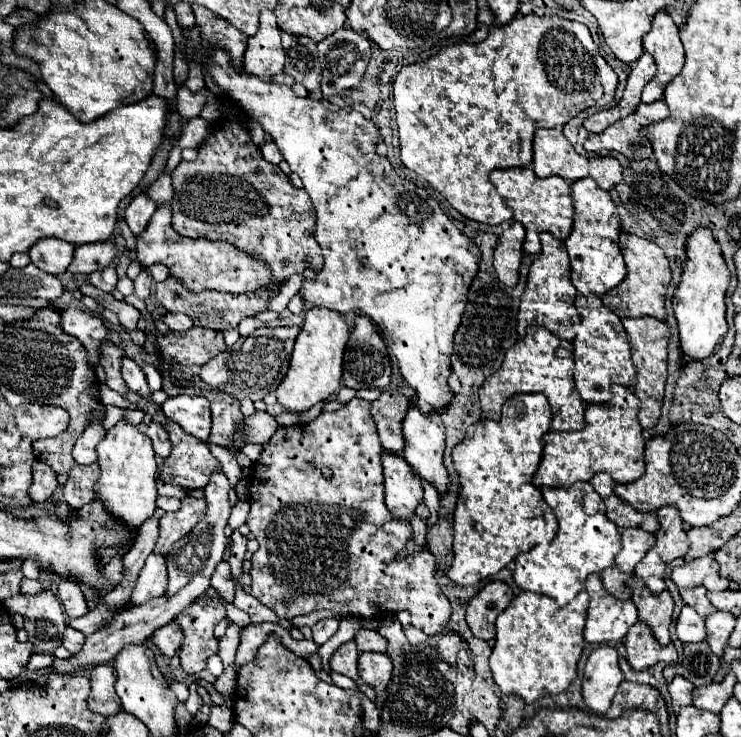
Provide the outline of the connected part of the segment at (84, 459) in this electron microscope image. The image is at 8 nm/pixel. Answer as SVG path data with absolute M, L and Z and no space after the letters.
M91 423L83 435L77 439L75 447L73 447L73 459L79 463L79 465L91 465L91 463L97 463L97 443L105 437L105 431L101 427L101 423Z

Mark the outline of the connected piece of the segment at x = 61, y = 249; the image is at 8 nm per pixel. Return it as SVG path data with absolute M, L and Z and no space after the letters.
M43 239L31 247L29 257L39 269L43 269L51 275L61 275L67 271L73 251L75 251L75 245L71 245L67 241Z

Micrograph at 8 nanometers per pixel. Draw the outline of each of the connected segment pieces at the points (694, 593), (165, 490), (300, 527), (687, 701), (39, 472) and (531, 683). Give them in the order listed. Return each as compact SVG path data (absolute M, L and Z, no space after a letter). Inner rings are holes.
M703 587L681 589L679 593L681 593L683 601L685 601L687 605L691 605L691 607L701 615L701 617L709 617L711 613L717 611L717 609L709 603L709 599L707 599L707 589L703 589Z
M157 479L157 495L159 497L177 497L177 499L183 499L187 493L179 487L171 487L167 483L163 483L161 479Z
M355 397L340 410L323 411L309 423L279 427L263 445L249 473L251 511L245 521L259 541L259 551L251 557L251 595L277 617L289 621L315 609L329 609L357 619L383 619L387 609L389 613L409 609L411 625L427 635L435 635L445 631L451 605L435 583L435 559L427 553L427 547L417 555L397 557L413 531L409 523L395 521L385 507L381 481L383 447L369 409L369 401L365 403ZM323 467L333 471L331 479L323 477Z
M675 677L669 683L669 693L673 701L673 709L679 711L685 705L691 705L691 693L693 693L693 683L687 681L685 677Z
M37 461L33 465L33 483L31 483L31 489L29 489L31 499L35 503L47 501L53 495L53 491L57 489L57 485L59 485L57 483L57 473L49 465Z
M531 591L519 593L497 617L497 637L491 653L493 681L503 693L521 695L527 703L543 695L563 693L577 677L577 663L583 653L583 627L589 595L581 591L565 607L557 607L547 595Z

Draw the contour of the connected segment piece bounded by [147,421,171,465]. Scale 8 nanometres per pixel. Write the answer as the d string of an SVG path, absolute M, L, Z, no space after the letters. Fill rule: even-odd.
M151 421L149 427L147 427L147 437L151 439L153 449L155 449L155 453L157 453L157 461L159 461L159 465L161 465L161 461L171 453L171 445L169 445L171 441L169 441L163 425L157 423L157 421Z

